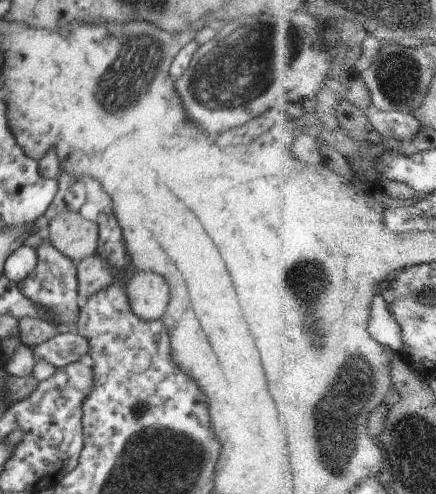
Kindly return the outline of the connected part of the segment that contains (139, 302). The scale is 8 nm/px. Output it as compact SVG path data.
M132 268L127 272L127 279L123 282L131 311L138 318L153 321L164 314L170 290L168 284L158 274Z

